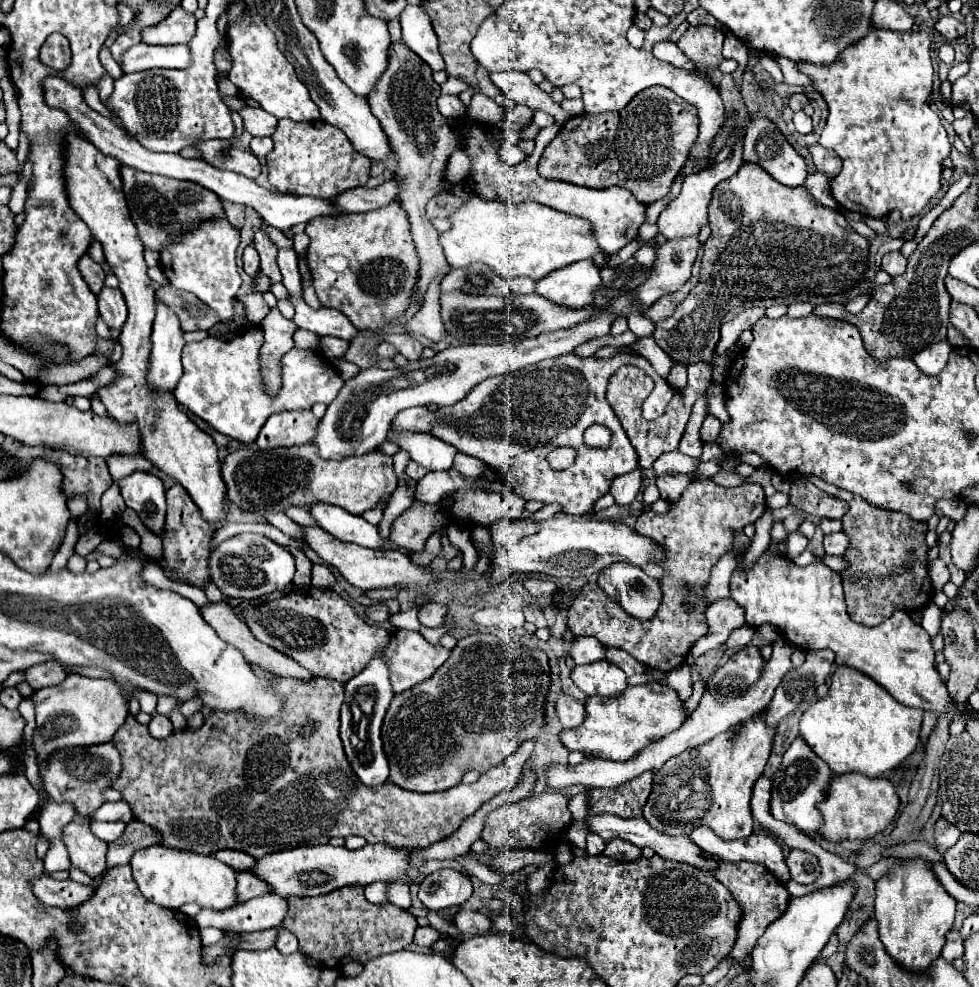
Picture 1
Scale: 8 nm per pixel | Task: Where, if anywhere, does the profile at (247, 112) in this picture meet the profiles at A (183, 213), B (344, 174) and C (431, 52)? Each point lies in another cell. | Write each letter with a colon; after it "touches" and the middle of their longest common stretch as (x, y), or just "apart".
A: apart
B: touches (274, 127)
C: apart

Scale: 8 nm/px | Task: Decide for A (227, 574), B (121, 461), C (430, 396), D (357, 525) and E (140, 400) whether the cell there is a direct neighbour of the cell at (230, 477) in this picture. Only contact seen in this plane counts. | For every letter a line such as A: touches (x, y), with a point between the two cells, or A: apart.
A: apart
B: apart
C: touches (341, 458)
D: touches (336, 506)
E: touches (222, 479)

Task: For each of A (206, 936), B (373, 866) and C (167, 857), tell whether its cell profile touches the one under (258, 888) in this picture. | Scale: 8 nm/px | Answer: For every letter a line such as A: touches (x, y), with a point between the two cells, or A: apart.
A: apart
B: touches (260, 878)
C: touches (234, 887)

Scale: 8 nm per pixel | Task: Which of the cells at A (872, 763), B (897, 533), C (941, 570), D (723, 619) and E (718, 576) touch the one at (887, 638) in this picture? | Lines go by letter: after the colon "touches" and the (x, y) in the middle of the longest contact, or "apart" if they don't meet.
A: touches (880, 686)
B: touches (859, 622)
C: apart
D: touches (741, 607)
E: touches (732, 573)

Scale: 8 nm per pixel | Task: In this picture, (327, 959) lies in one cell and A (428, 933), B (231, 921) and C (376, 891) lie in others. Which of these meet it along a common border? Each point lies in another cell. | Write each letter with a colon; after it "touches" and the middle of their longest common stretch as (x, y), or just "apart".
A: touches (413, 935)
B: touches (286, 912)
C: touches (371, 902)

